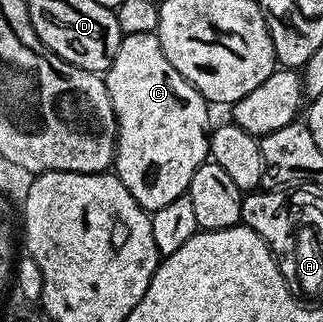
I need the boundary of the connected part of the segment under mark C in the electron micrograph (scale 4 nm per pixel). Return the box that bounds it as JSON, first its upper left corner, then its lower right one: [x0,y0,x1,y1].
[104,32,212,212]

